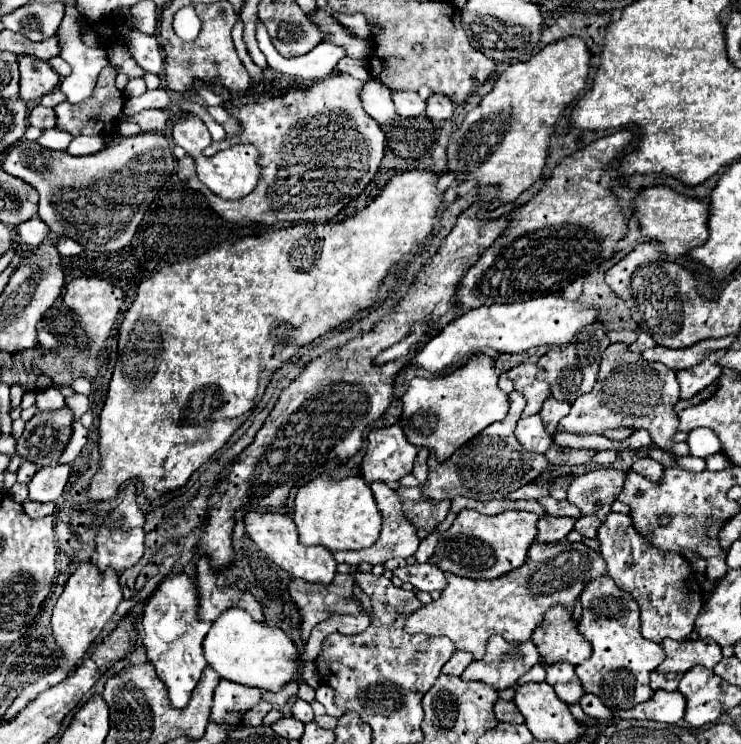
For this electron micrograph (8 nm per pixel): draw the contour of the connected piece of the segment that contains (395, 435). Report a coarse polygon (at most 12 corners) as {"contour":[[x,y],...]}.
{"contour":[[397,424],[371,430],[363,478],[397,482],[417,446]]}

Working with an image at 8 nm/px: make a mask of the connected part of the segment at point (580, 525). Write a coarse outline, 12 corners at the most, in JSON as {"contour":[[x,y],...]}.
{"contour":[[595,514],[581,516],[575,524],[585,538],[595,538],[599,520]]}

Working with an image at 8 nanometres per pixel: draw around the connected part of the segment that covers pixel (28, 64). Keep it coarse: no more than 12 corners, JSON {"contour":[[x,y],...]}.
{"contour":[[19,56],[21,98],[49,94],[59,74],[45,60]]}

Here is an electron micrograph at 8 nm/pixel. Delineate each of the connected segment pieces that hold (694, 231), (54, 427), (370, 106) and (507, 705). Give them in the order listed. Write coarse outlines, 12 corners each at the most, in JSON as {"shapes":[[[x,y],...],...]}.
{"shapes":[[[653,186],[635,198],[643,236],[671,256],[709,238],[709,202]],[[37,412],[17,454],[39,468],[57,464],[73,412]],[[367,82],[361,100],[379,124],[397,116],[391,90]],[[507,700],[495,702],[499,722],[523,724],[523,714]]]}

